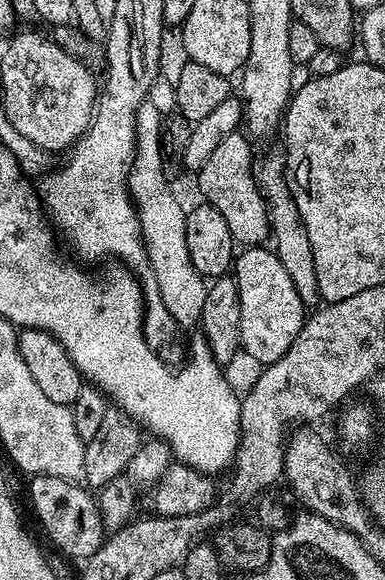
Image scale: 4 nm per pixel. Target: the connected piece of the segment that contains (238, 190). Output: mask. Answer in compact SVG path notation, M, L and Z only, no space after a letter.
M237 133L219 143L210 153L206 165L198 172L200 191L203 202L210 204L218 213L222 213L226 225L230 229L230 237L241 248L255 247L269 238L268 206L262 197L260 187L256 184L254 159L252 163L252 147L249 136Z

